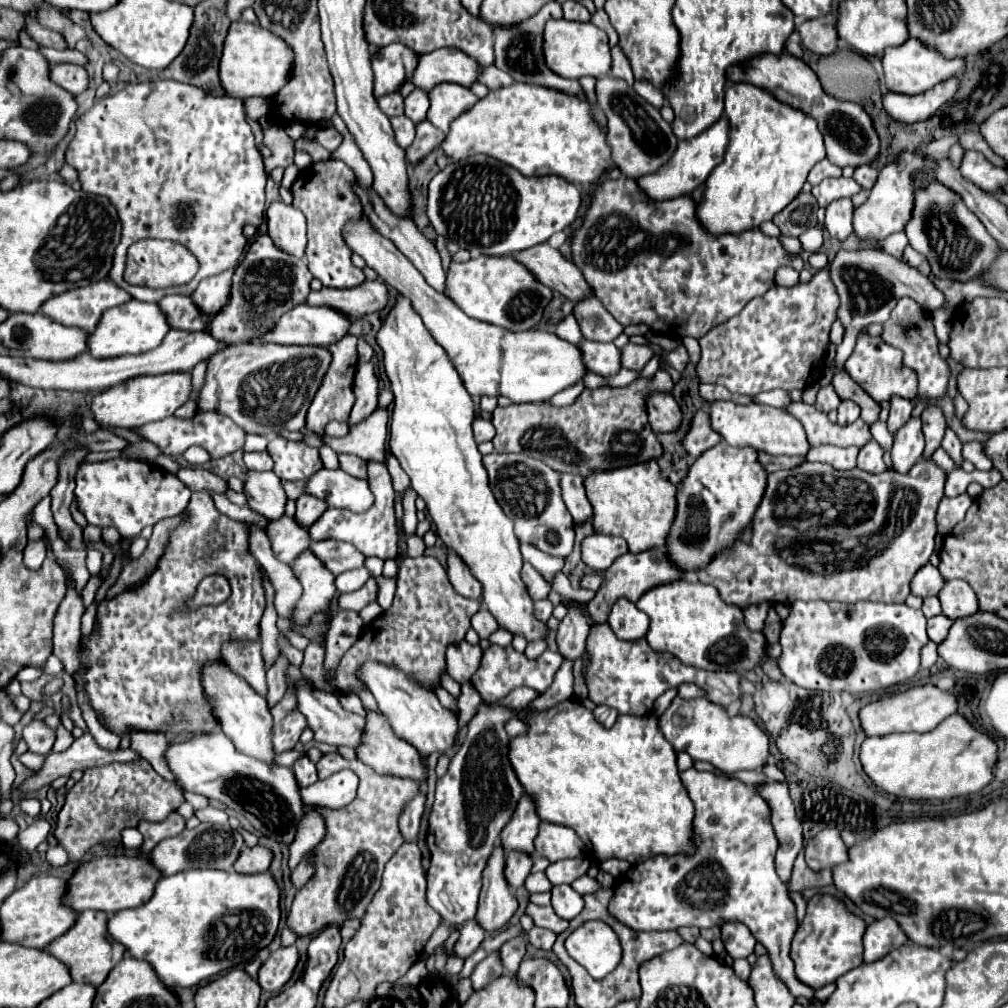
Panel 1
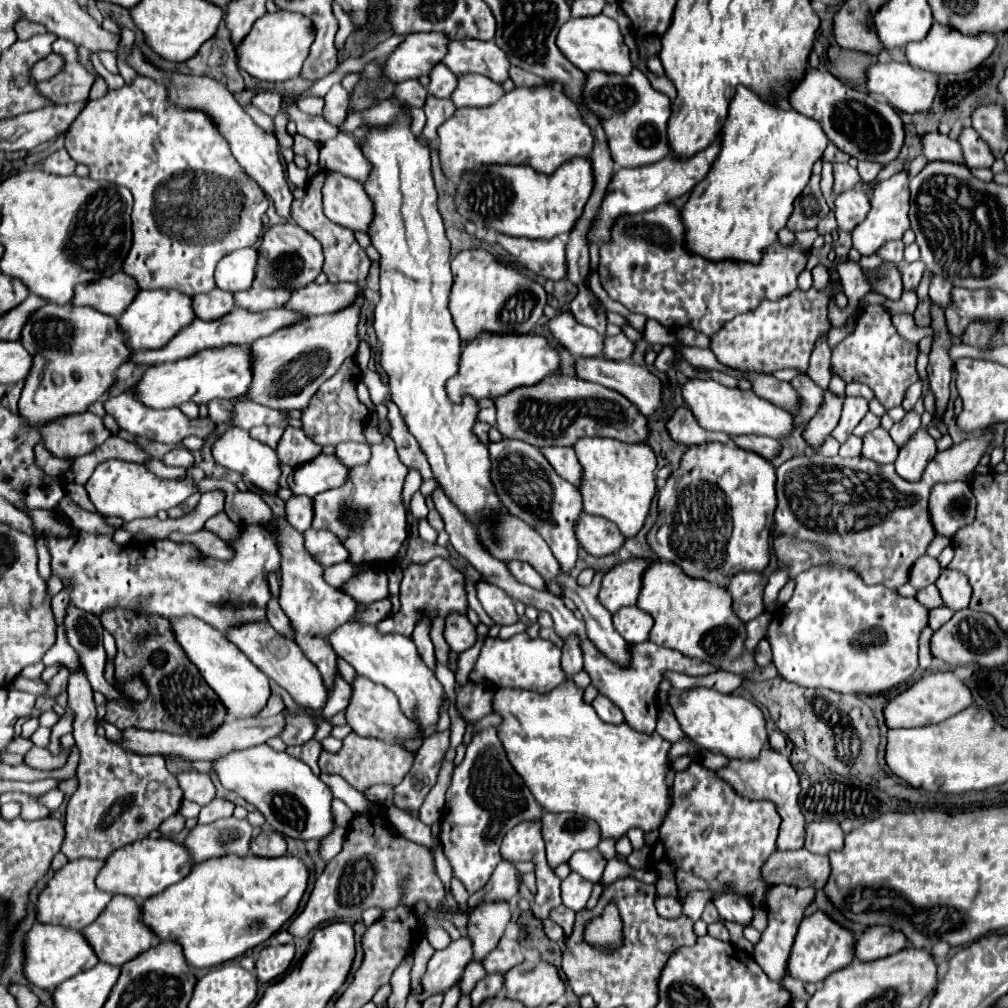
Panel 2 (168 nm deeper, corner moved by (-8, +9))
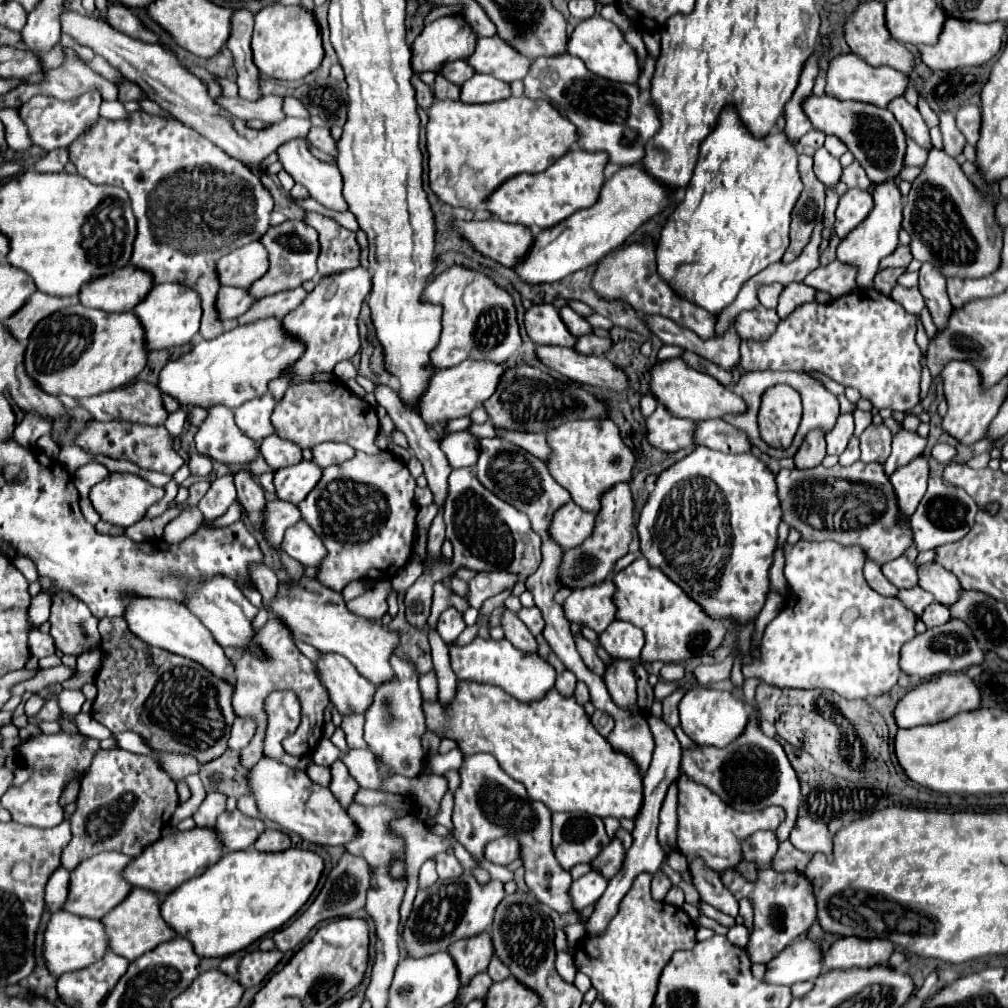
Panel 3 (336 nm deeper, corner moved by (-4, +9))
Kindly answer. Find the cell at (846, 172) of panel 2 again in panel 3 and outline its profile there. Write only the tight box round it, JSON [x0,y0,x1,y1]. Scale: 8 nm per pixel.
[814,148,842,186]

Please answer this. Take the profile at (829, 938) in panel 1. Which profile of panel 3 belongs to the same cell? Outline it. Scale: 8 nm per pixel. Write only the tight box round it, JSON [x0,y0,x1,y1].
[762,936,822,986]

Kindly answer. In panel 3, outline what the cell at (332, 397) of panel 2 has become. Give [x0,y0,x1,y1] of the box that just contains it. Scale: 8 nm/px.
[272,382,380,454]

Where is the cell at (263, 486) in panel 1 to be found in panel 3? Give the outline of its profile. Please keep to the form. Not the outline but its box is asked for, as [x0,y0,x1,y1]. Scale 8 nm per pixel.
[196,404,258,464]

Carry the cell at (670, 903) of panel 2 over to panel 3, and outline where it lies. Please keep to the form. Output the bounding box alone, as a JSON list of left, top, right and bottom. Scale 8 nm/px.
[652,870,672,900]

